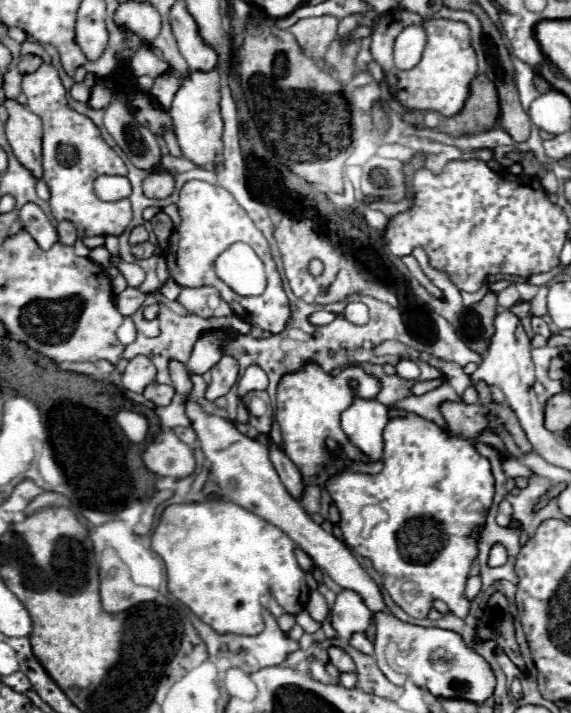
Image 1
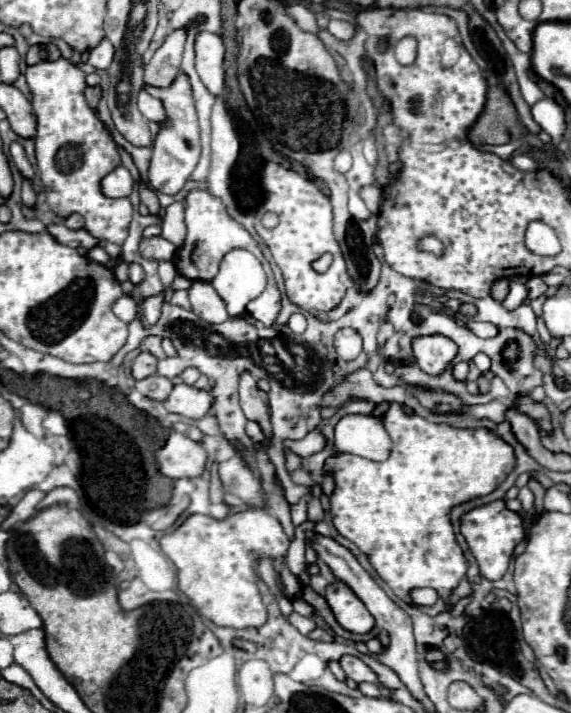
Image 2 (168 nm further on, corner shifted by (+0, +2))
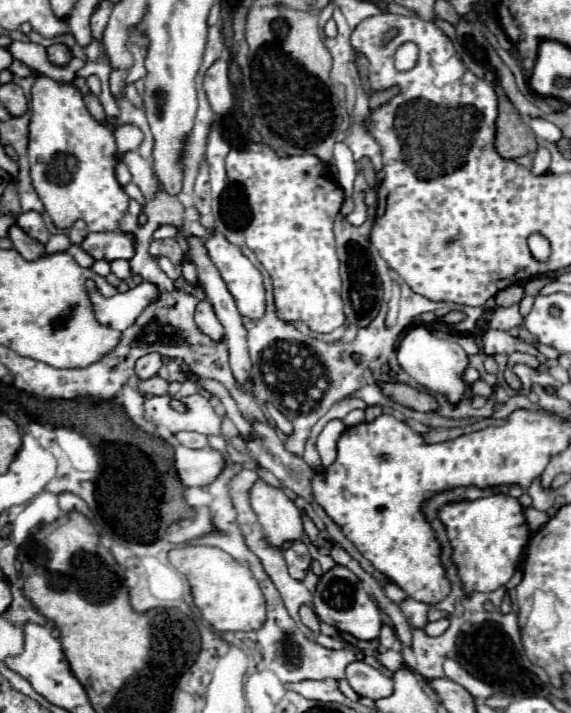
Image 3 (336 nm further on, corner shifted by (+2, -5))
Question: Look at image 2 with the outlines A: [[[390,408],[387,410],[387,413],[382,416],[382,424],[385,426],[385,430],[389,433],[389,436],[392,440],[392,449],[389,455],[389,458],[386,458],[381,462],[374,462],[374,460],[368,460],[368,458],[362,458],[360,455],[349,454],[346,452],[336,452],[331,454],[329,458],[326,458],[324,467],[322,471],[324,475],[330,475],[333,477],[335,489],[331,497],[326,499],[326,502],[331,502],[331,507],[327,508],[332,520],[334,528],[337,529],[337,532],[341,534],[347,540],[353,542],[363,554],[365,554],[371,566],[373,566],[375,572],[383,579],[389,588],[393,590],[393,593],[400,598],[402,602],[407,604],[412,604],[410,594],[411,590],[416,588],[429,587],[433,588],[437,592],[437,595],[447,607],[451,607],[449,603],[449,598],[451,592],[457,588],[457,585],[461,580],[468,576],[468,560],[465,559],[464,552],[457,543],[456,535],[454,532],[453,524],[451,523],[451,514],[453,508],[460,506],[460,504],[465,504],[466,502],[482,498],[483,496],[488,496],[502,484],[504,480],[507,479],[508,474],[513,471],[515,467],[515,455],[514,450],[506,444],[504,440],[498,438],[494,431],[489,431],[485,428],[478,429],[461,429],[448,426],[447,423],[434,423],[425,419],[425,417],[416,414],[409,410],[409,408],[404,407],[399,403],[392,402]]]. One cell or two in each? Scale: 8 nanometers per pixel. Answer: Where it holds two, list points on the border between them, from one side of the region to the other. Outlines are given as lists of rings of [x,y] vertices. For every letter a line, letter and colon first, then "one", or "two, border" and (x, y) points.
A: one

